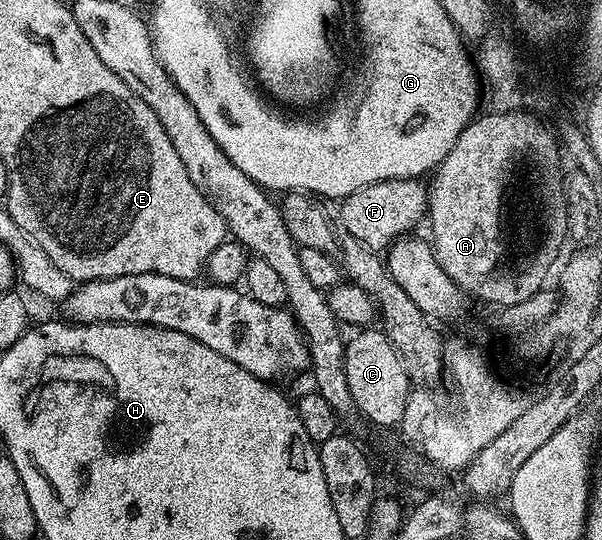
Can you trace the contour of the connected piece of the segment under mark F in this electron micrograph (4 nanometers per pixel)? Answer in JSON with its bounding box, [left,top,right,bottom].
[338,179,429,251]

